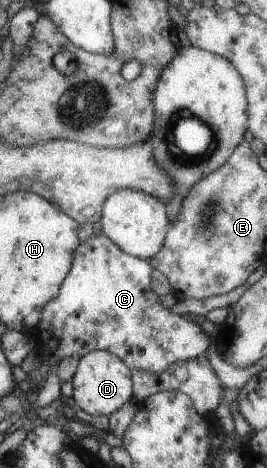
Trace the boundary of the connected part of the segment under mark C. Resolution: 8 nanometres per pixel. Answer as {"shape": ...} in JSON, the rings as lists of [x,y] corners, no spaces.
{"shape":[[[97,229],[85,241],[78,242],[58,294],[44,304],[33,331],[32,351],[38,356],[40,365],[26,374],[30,391],[39,390],[51,367],[64,358],[80,358],[91,351],[110,352],[128,369],[146,370],[150,374],[203,355],[209,348],[209,336],[198,324],[162,307],[150,288],[152,271],[146,260],[125,254],[106,236],[99,235]]]}

